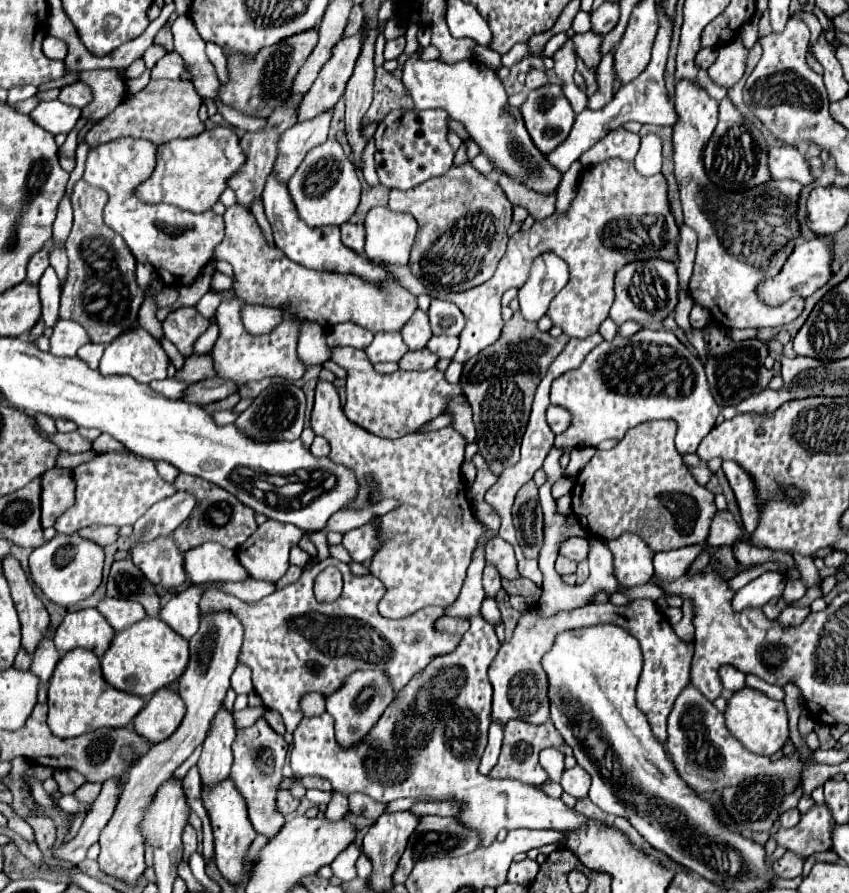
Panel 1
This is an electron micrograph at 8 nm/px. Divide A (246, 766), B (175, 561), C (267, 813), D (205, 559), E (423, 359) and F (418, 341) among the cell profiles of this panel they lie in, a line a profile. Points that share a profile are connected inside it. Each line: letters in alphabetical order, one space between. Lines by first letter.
A C
B
D
E
F

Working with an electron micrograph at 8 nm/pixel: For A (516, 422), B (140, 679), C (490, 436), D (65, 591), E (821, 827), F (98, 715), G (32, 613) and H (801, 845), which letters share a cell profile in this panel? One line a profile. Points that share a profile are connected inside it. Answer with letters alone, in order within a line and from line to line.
A C
B
D
E H
F
G

